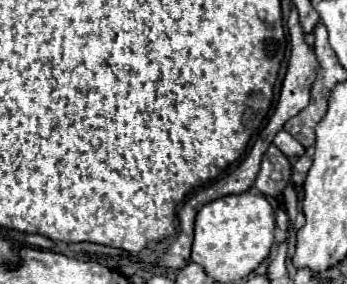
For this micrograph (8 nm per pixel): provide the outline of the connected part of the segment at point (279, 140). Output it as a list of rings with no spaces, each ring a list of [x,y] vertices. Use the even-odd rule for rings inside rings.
[[[278,134],[274,138],[274,144],[288,156],[288,158],[298,158],[304,154],[304,146],[300,142],[296,142],[290,134]]]

